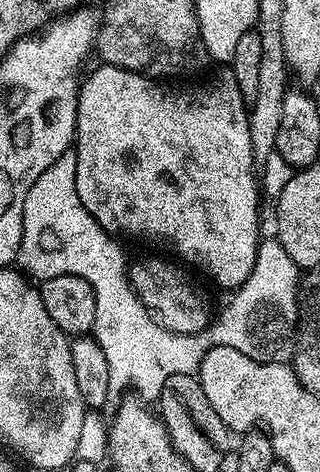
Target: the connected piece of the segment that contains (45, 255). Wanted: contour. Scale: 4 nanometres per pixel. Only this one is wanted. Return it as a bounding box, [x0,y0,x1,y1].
[18,155,300,403]

